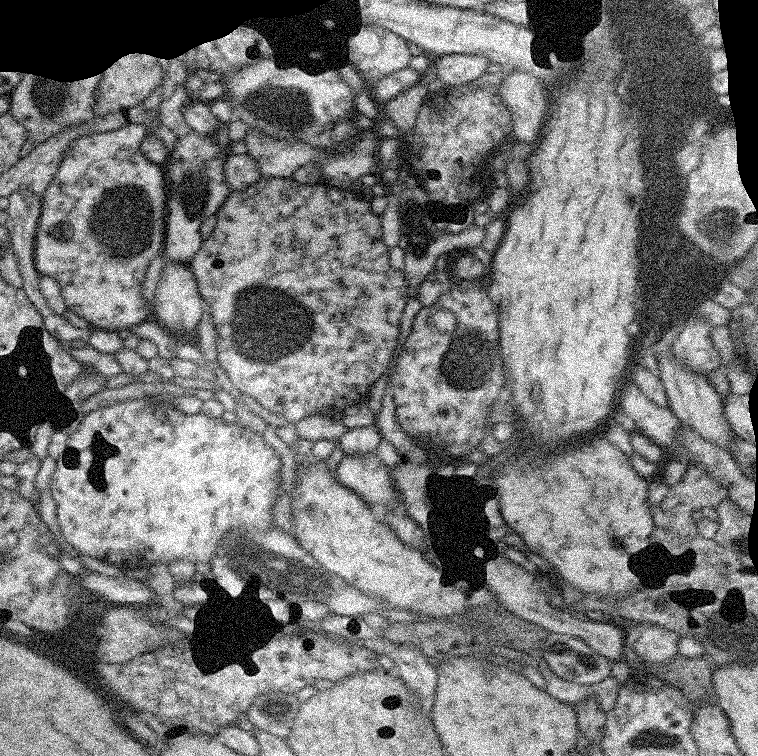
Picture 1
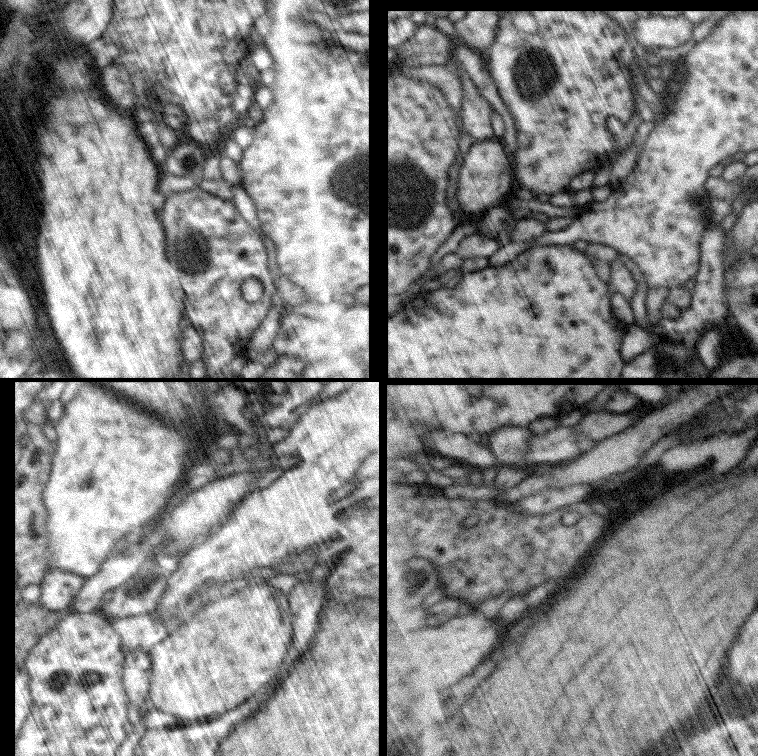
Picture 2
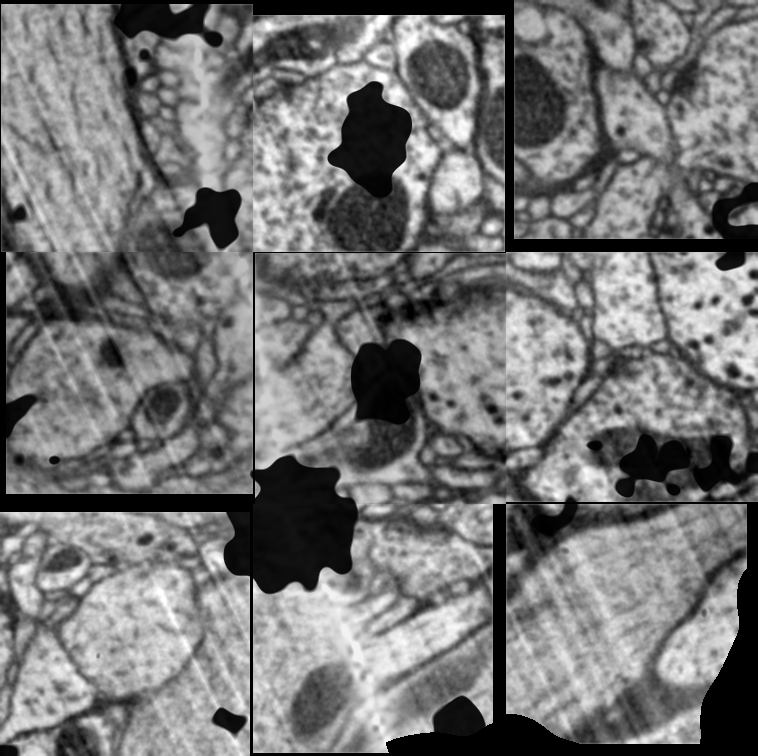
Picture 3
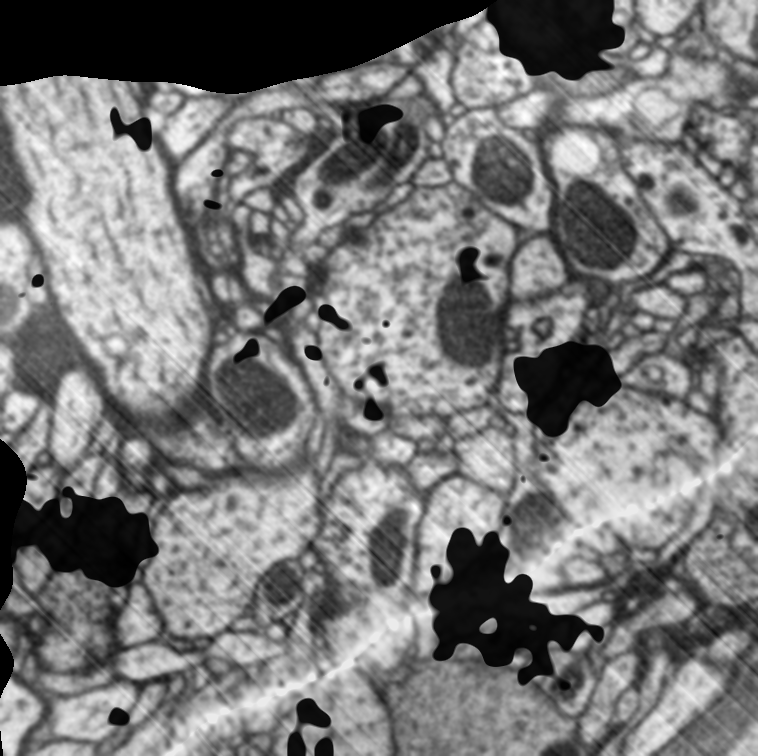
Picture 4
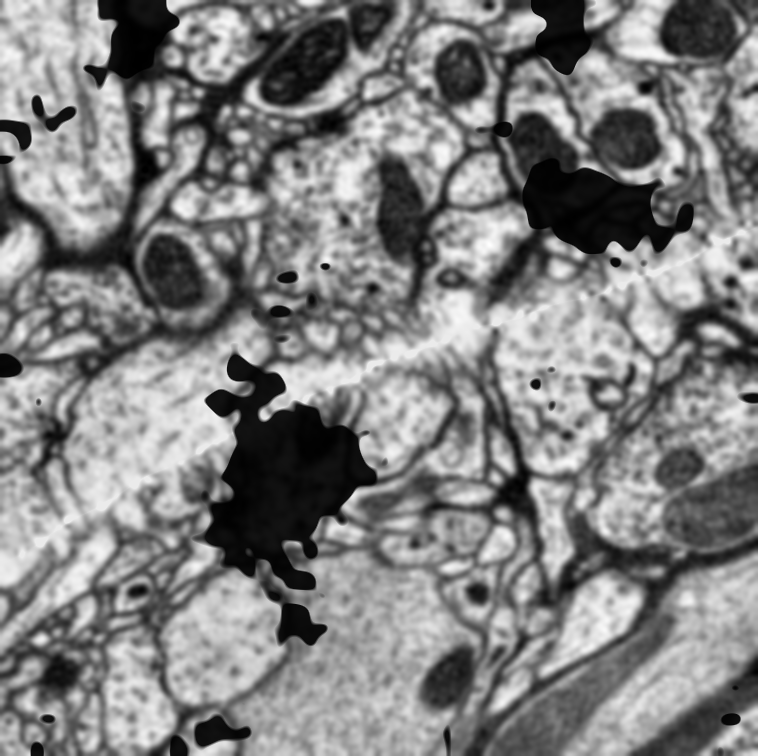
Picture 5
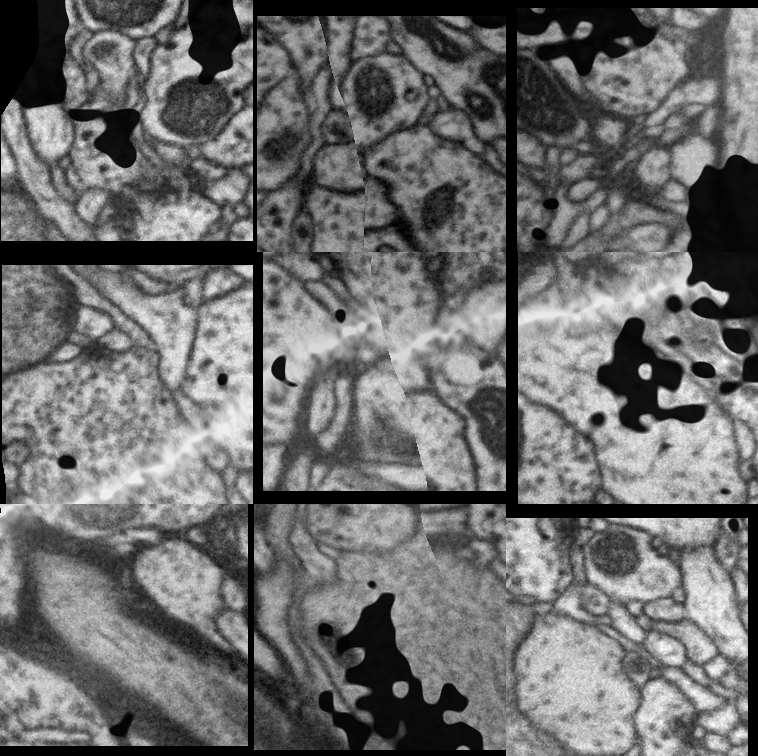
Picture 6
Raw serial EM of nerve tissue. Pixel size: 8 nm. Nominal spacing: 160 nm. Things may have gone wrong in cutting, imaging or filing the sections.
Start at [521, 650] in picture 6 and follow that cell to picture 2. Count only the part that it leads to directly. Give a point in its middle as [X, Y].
[227, 654]

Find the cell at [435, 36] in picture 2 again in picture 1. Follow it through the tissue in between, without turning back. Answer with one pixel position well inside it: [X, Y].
[239, 171]

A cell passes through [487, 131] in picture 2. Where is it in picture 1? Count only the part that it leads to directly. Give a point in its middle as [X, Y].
[195, 172]

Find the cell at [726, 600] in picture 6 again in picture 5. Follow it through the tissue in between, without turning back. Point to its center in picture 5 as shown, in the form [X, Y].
[67, 584]

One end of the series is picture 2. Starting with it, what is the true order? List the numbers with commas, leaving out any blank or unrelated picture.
2, 1, 3, 4, 5, 6

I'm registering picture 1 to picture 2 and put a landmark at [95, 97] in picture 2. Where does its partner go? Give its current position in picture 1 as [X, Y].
[547, 204]

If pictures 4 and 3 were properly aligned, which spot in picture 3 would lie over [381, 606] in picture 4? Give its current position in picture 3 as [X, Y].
[244, 457]

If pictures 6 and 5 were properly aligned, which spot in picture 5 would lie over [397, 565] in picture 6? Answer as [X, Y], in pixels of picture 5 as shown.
[408, 571]

